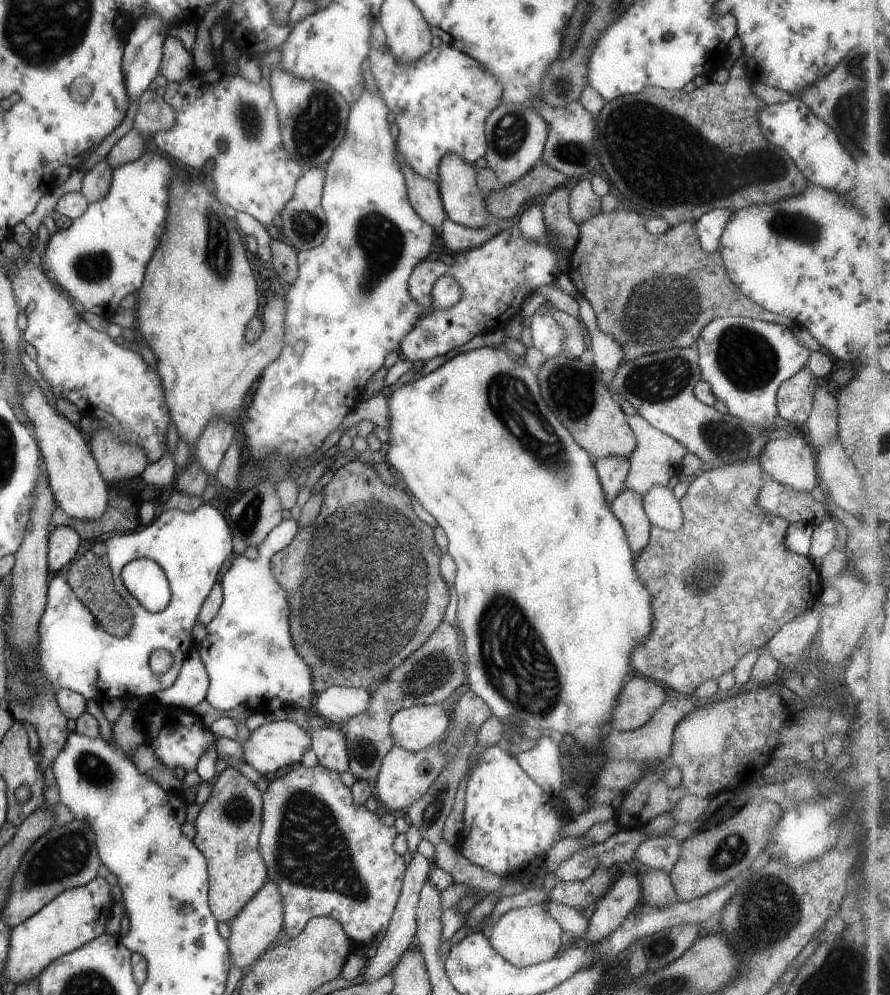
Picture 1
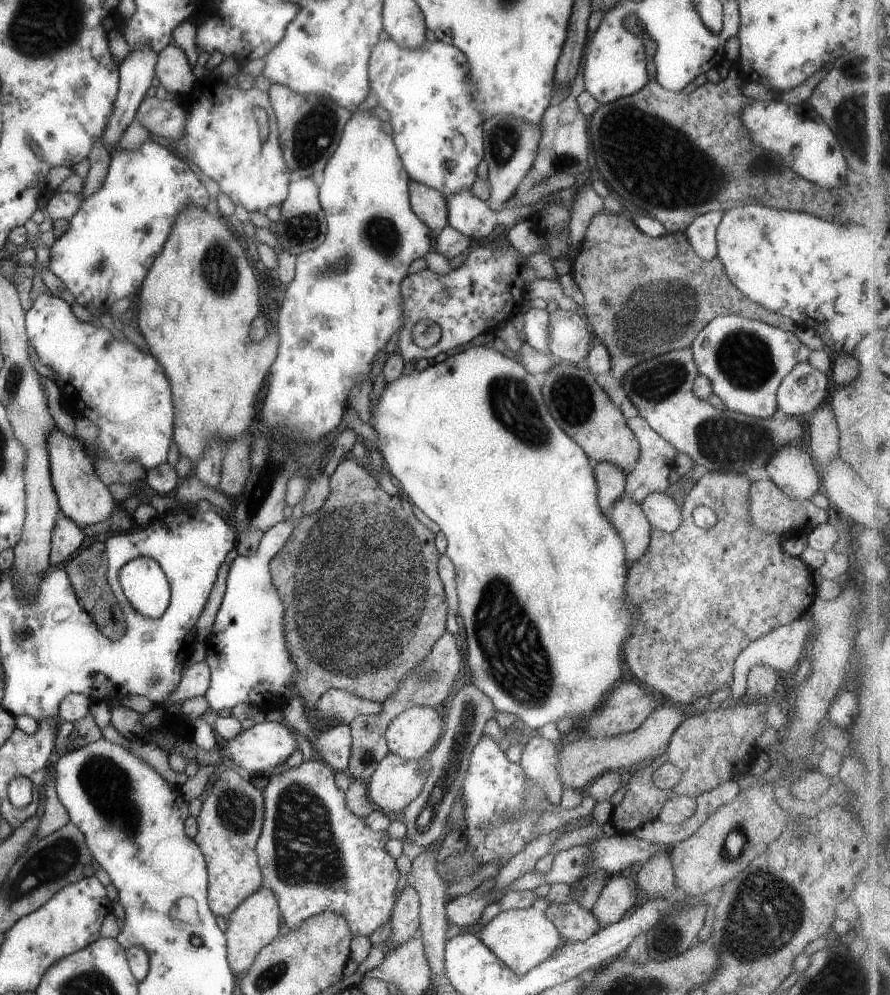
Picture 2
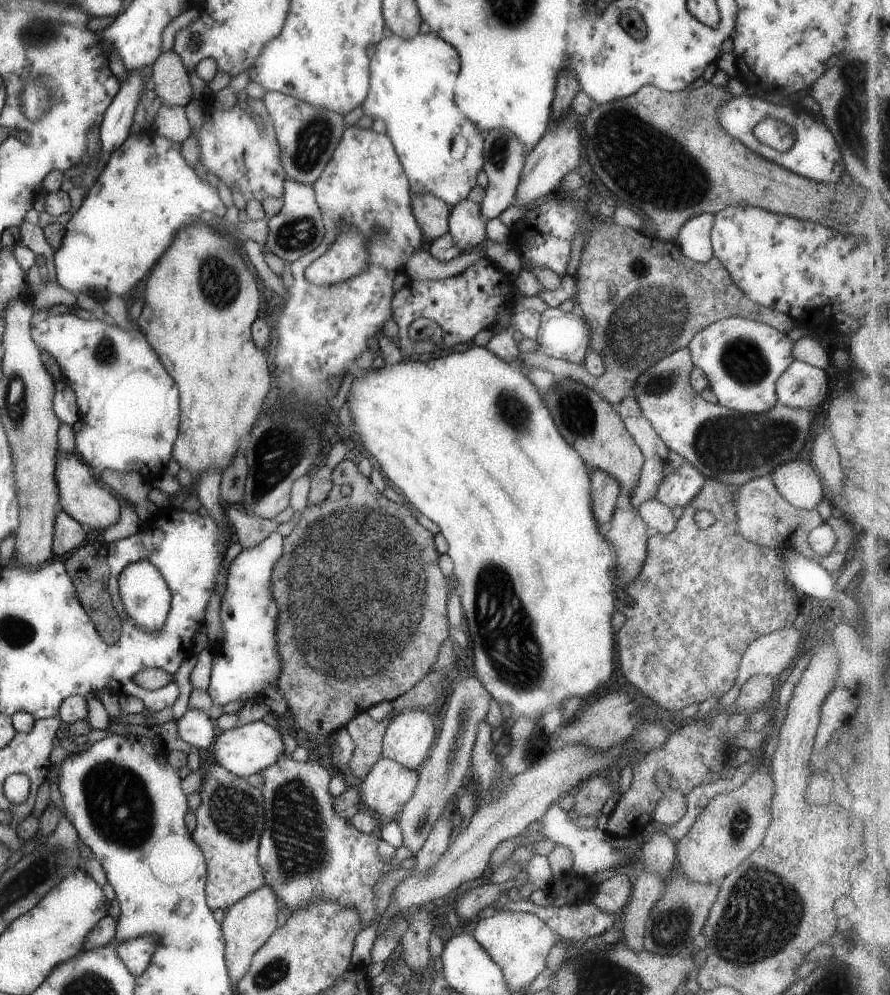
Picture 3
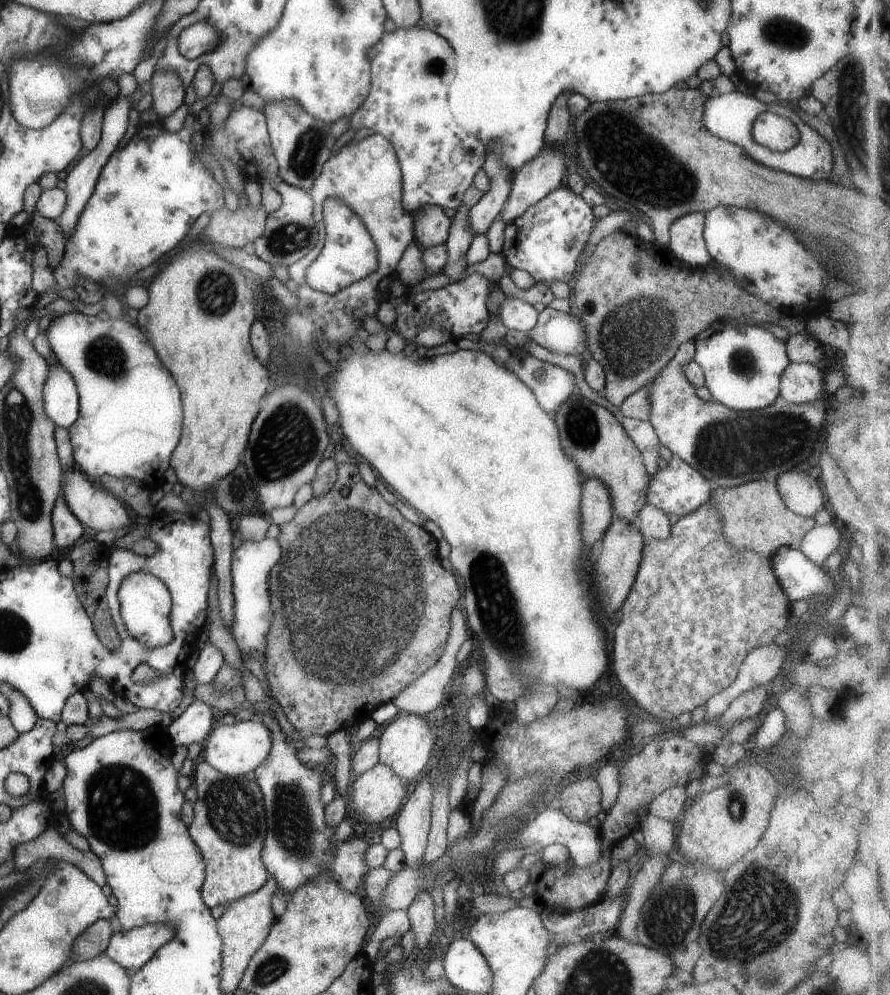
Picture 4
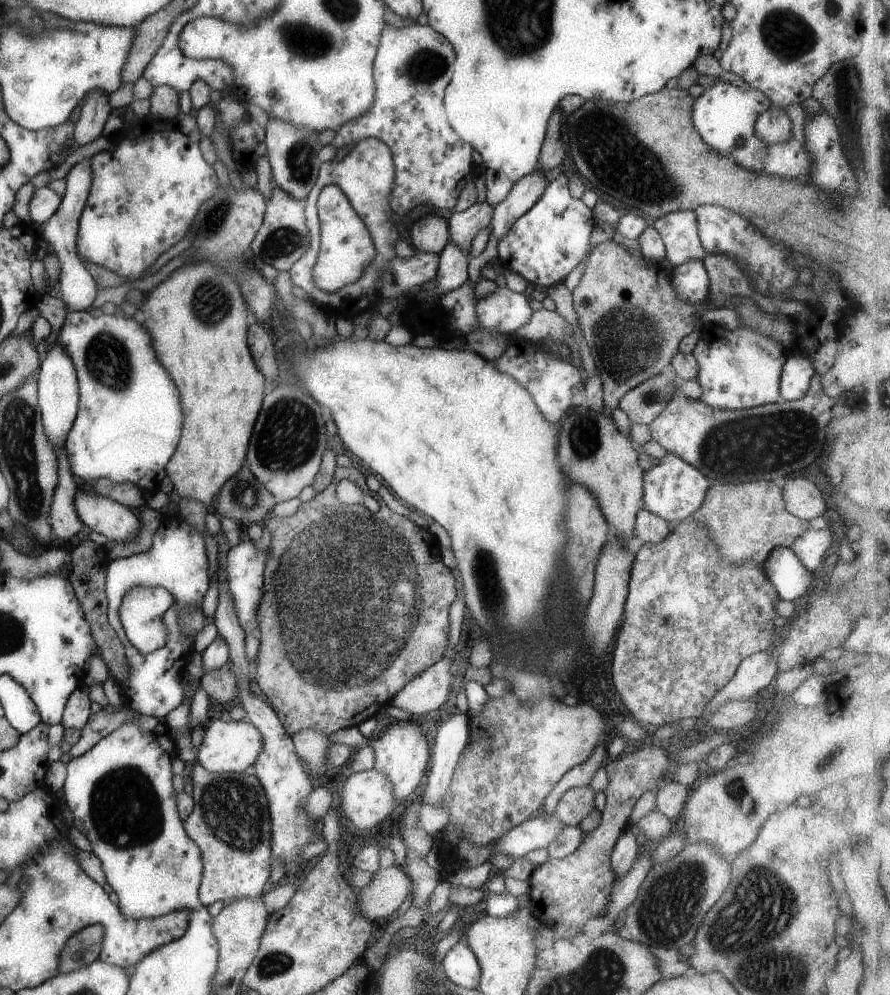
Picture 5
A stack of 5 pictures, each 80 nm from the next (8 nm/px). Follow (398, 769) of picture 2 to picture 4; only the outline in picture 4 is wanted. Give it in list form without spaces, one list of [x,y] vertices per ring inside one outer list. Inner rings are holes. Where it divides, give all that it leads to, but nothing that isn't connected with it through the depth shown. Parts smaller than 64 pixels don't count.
[[[375,763],[365,772],[351,778],[350,814],[361,822],[381,823],[395,816],[407,796],[406,784],[386,764]]]

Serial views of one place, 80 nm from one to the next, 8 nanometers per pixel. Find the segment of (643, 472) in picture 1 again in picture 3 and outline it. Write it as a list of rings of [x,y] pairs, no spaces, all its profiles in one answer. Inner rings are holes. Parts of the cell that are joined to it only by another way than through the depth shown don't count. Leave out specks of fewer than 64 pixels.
[[[625,417],[622,421],[643,455],[637,484],[626,499],[631,507],[637,508],[642,502],[655,496],[657,485],[664,477],[663,465],[668,459],[668,448],[645,417]]]

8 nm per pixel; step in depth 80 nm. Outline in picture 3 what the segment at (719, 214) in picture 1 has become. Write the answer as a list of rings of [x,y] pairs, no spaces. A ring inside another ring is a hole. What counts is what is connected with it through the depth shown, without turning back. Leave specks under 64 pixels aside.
[[[701,213],[686,220],[676,234],[675,244],[691,260],[703,264],[714,256],[710,243],[710,230],[714,213]]]

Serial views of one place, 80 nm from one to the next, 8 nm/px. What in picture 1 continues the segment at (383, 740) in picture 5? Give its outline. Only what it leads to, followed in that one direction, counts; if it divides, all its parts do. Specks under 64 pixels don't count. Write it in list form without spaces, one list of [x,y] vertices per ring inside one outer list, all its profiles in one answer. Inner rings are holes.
[[[440,703],[399,709],[390,718],[392,744],[417,752],[445,736],[450,724],[447,720],[449,714],[443,711]]]

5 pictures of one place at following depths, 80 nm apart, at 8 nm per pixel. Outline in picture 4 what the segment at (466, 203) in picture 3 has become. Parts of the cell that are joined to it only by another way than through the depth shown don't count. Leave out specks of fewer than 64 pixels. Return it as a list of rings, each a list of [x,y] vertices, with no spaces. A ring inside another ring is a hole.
[[[465,205],[456,208],[455,215],[450,220],[447,240],[444,242],[448,257],[441,274],[452,281],[459,279],[459,275],[465,269],[465,252],[477,235],[468,227],[469,211]]]

